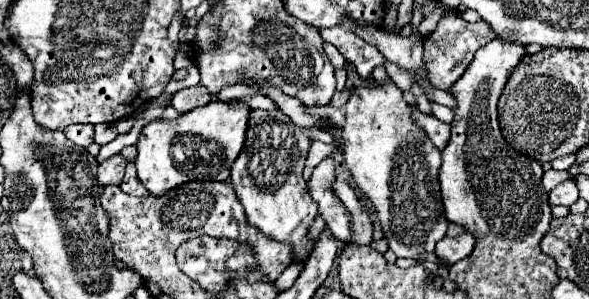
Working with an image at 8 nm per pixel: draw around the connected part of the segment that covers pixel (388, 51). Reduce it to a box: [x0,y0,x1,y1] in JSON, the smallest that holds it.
[340,21,424,79]

